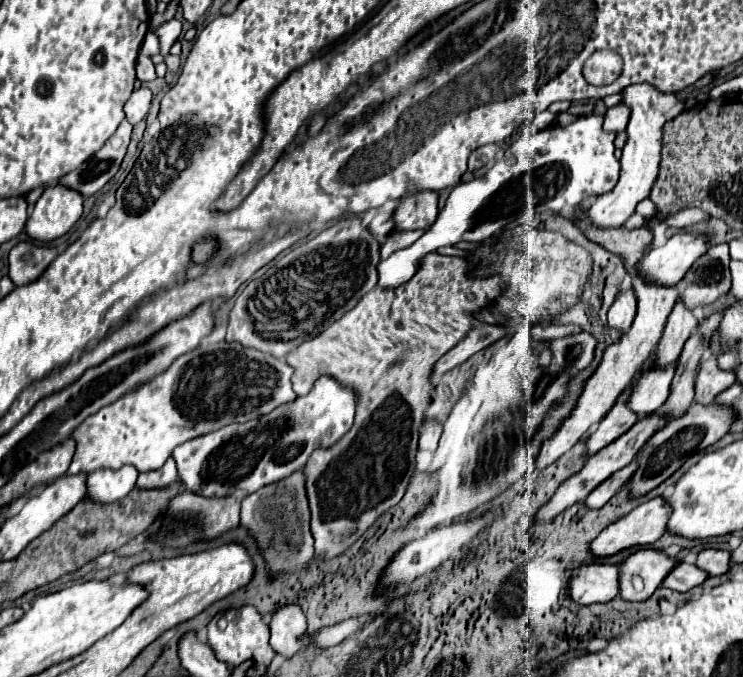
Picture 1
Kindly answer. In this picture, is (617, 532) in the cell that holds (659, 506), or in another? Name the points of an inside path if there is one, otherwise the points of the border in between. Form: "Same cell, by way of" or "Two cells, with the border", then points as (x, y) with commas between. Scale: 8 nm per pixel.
Same cell, by way of (639, 523)

